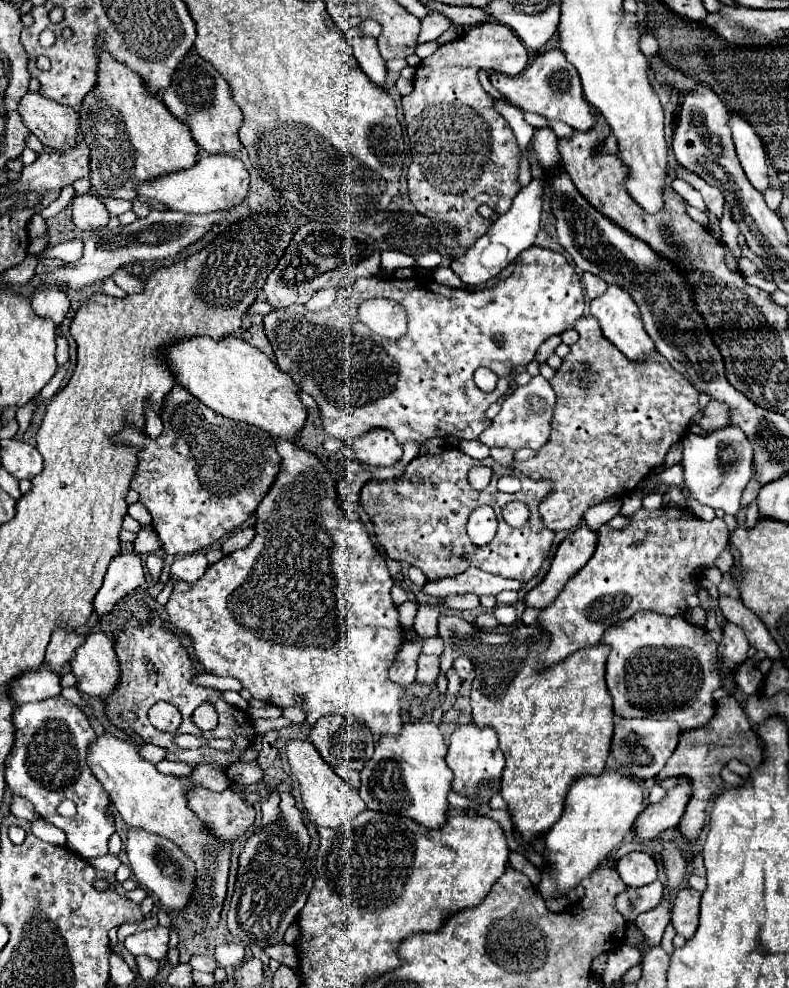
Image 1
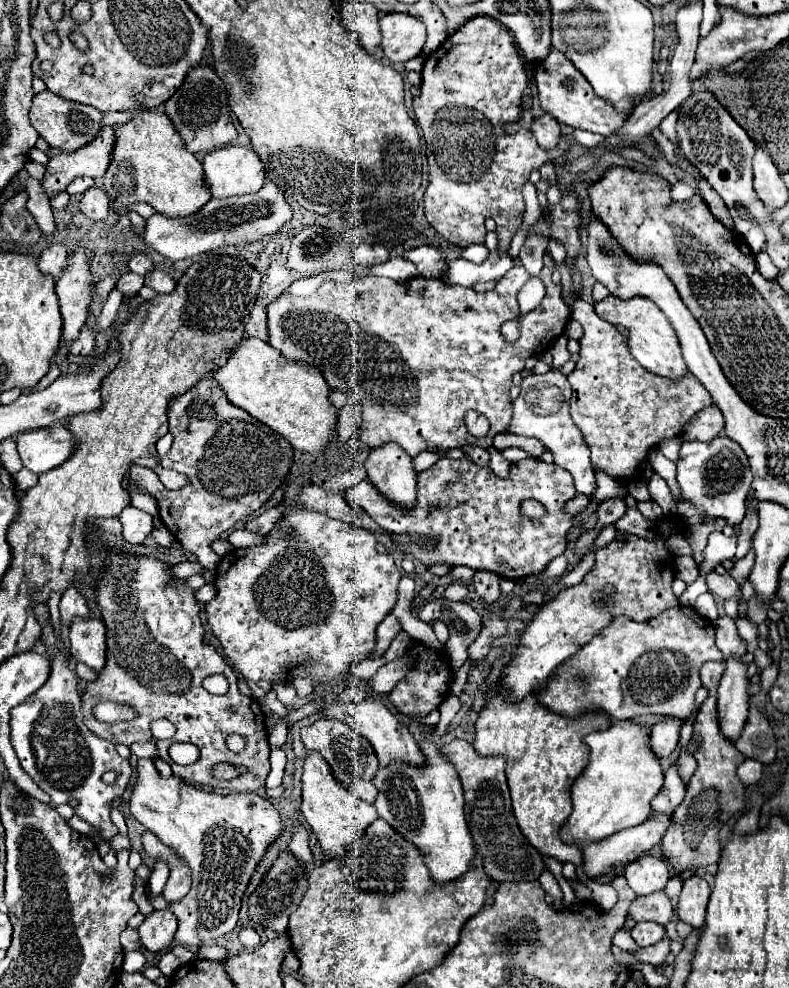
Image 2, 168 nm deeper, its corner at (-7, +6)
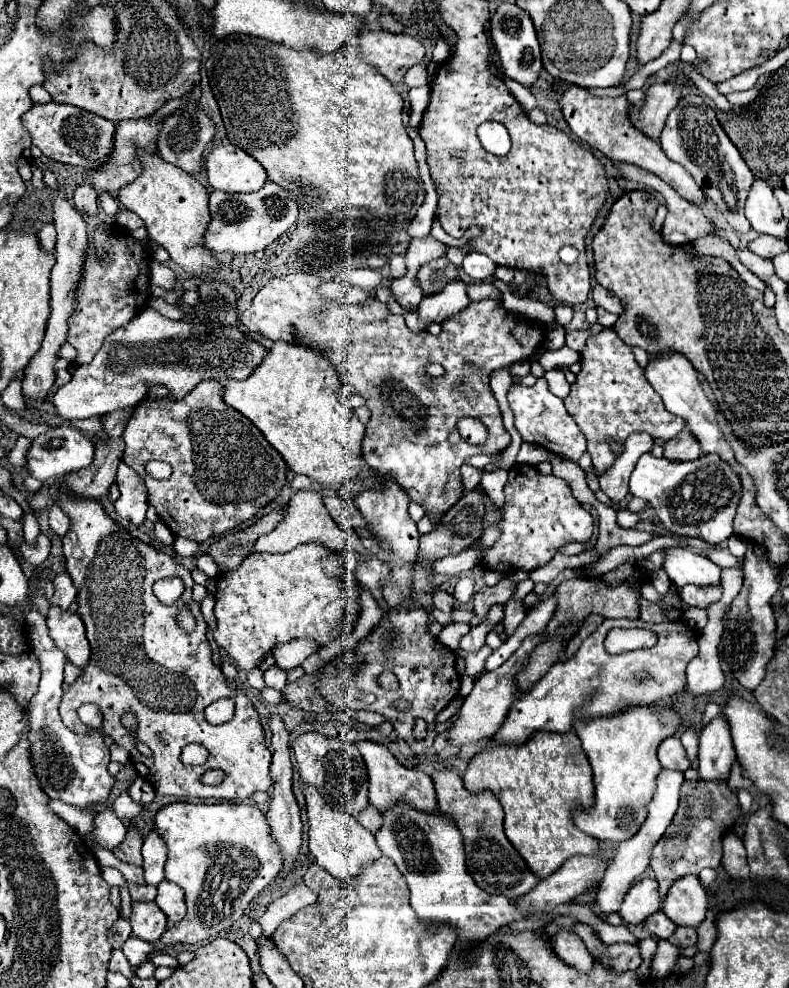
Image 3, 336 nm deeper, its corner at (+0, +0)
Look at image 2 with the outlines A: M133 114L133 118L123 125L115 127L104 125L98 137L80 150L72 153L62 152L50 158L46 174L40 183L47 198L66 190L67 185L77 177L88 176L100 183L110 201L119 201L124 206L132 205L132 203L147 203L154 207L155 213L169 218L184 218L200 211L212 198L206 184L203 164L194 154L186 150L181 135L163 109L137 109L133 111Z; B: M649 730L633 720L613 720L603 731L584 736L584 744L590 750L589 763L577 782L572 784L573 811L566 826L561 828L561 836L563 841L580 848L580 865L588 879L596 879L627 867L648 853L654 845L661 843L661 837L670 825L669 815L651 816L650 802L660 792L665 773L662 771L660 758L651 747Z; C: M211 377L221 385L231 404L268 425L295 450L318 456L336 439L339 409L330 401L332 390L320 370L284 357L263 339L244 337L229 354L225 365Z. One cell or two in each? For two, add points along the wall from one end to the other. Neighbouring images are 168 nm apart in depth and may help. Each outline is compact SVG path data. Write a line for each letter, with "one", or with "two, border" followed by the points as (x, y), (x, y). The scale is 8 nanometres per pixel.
A: two, border (114, 127), (116, 138), (113, 151), (105, 173), (99, 182)
B: two, border (650, 816), (636, 826), (617, 830), (606, 838), (592, 841), (581, 850)
C: one

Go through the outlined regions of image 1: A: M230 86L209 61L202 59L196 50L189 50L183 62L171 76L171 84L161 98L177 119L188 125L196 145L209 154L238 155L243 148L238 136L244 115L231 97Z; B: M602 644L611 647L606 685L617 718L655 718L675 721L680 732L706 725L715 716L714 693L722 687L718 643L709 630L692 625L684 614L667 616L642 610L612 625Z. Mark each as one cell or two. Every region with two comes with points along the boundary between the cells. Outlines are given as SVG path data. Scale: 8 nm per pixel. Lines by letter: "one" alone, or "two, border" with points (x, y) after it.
A: one
B: one

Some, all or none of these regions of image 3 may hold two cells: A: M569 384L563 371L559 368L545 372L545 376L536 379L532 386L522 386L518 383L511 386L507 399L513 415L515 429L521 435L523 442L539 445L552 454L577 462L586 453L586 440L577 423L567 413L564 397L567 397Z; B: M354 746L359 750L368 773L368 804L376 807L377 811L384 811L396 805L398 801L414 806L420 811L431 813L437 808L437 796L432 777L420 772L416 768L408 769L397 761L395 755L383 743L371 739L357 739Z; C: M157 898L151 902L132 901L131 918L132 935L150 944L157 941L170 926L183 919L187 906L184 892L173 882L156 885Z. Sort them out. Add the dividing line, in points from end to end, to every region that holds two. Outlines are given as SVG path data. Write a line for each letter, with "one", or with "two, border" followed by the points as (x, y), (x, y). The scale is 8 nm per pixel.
A: two, border (544, 376), (548, 388), (562, 399)
B: one
C: two, border (154, 901), (165, 915), (166, 923), (169, 926)

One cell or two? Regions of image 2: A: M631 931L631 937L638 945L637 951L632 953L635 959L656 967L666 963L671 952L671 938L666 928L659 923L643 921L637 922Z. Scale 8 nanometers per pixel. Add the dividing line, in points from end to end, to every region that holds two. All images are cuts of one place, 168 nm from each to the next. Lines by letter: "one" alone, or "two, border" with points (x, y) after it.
A: two, border (666, 933), (657, 942), (638, 948)

